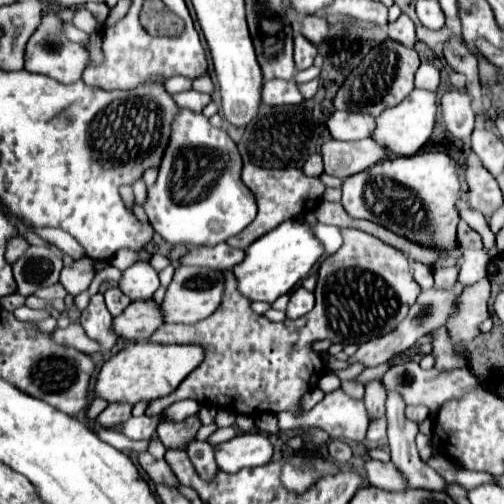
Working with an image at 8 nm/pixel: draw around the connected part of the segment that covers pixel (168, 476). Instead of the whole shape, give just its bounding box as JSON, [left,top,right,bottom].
[138,452,180,488]

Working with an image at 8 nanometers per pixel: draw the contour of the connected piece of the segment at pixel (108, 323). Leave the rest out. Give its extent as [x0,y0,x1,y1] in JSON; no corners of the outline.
[80,292,118,350]

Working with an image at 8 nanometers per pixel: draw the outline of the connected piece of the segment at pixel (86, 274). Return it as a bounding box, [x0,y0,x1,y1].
[60,256,94,296]

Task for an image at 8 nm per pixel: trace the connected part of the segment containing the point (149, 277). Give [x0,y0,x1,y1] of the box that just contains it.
[118,262,160,300]

